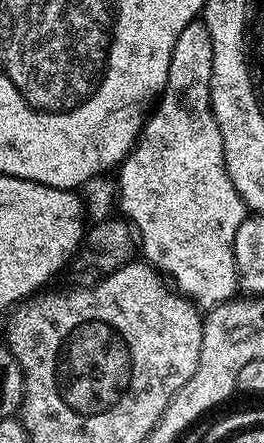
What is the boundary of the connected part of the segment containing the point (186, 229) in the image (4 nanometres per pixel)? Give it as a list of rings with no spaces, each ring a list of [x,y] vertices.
[[[203,20],[187,24],[179,40],[175,40],[165,90],[146,117],[145,127],[141,129],[133,151],[122,160],[115,174],[117,206],[139,239],[140,257],[167,276],[178,294],[190,298],[205,312],[238,293],[233,245],[235,232],[239,232],[239,224],[243,224],[247,216],[245,201],[239,196],[235,184],[231,184],[227,172],[223,132],[219,132],[211,104],[212,71],[213,45],[207,24]]]

